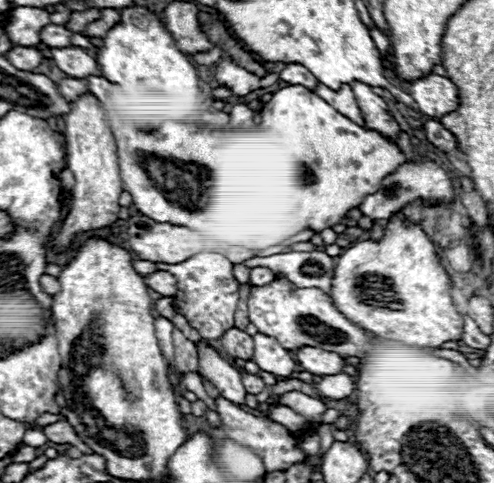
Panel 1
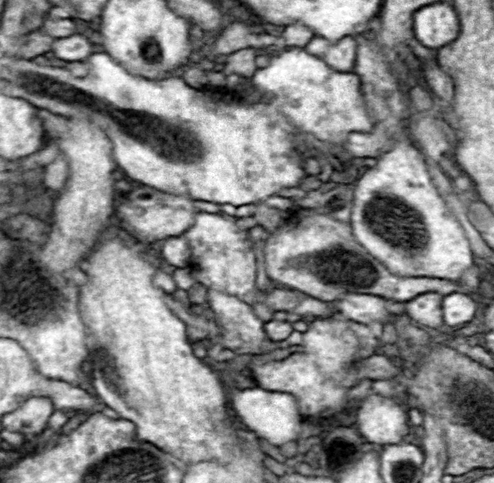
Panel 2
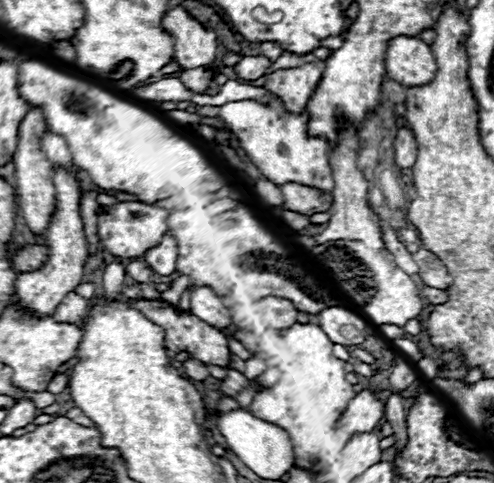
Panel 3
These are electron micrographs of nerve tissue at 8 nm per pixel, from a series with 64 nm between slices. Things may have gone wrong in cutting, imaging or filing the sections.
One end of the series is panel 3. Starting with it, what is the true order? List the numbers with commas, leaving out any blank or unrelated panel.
3, 2, 1

